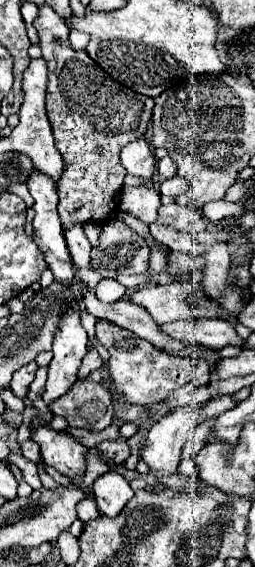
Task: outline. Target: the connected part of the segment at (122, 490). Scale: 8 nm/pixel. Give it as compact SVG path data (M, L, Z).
M109 471L105 475L101 475L93 487L93 499L99 507L99 511L107 517L115 517L121 513L121 509L125 507L125 503L133 497L133 489L129 487L127 479L123 475L119 475L117 471Z

